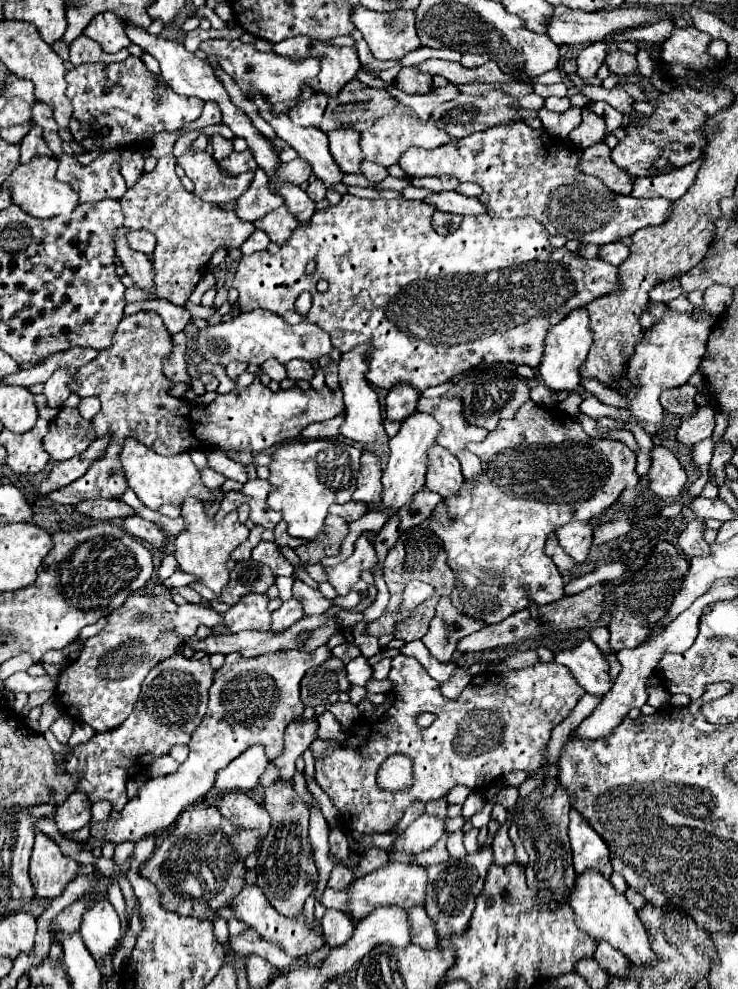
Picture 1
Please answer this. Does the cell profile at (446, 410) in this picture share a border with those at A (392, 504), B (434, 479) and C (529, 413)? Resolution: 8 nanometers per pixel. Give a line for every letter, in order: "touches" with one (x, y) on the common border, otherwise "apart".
A: touches (435, 420)
B: touches (453, 456)
C: touches (475, 454)

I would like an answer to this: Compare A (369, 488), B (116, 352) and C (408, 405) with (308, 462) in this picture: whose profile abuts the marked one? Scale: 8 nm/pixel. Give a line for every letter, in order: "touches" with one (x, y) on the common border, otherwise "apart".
A: touches (357, 476)
B: touches (290, 439)
C: apart

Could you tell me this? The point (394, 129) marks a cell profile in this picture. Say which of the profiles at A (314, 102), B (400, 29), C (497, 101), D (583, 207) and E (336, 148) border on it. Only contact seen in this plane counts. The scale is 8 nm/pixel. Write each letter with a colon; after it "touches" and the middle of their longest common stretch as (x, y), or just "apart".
A: apart
B: apart
C: touches (441, 129)
D: touches (423, 148)
E: touches (360, 147)

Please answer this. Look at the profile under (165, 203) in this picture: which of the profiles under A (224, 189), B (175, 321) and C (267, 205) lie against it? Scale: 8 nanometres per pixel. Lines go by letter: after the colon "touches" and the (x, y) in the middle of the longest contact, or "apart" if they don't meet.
A: touches (201, 199)
B: touches (170, 301)
C: touches (241, 219)

